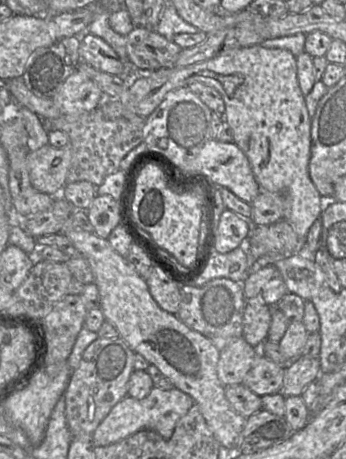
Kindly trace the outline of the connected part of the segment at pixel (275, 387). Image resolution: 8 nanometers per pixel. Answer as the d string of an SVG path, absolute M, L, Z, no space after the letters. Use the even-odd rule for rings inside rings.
M259 355L252 369L244 378L243 385L260 397L281 393L284 372L284 368Z

